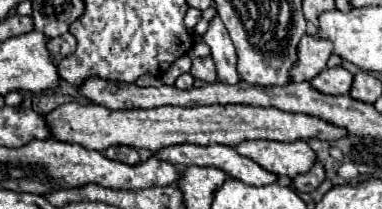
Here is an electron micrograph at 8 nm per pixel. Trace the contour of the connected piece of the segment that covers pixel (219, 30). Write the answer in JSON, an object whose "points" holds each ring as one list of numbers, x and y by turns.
{"points":[[215,16,209,22,209,30,203,36,195,34,195,42,203,42,211,48,211,58,217,66,217,76,221,82,225,82,225,84,237,84,239,82,239,74,235,70,237,54,235,54,231,38,227,36,227,28,219,16]]}

